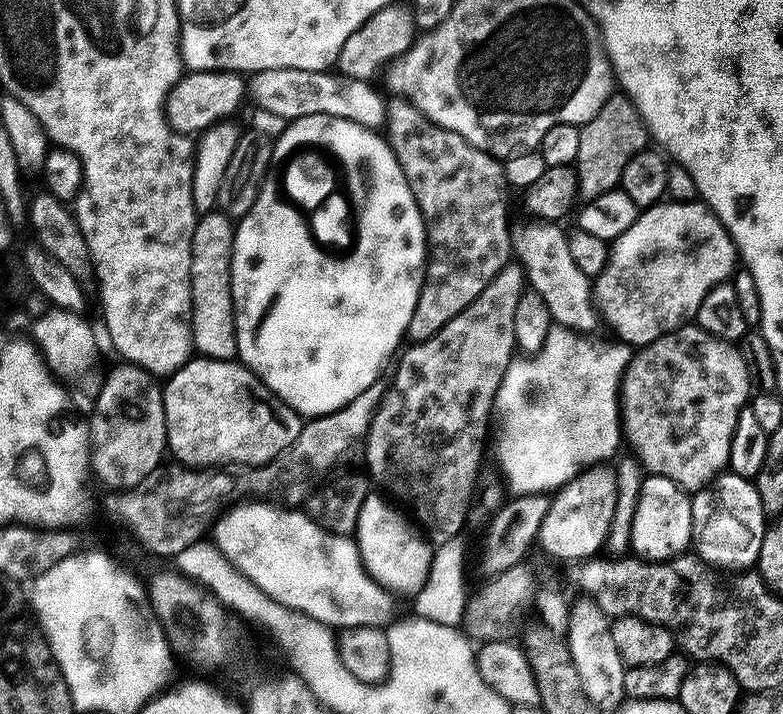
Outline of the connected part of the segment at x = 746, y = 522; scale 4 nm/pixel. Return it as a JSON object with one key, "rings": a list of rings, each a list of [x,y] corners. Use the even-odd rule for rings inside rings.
{"rings":[[[735,474],[723,475],[720,479],[715,481],[714,486],[709,486],[693,495],[692,501],[692,544],[694,545],[695,555],[699,556],[705,564],[711,566],[713,569],[721,570],[720,568],[748,568],[757,563],[760,558],[760,551],[762,550],[762,542],[764,541],[764,533],[766,531],[766,513],[762,502],[760,501],[760,495],[756,489],[755,483],[751,479]]]}

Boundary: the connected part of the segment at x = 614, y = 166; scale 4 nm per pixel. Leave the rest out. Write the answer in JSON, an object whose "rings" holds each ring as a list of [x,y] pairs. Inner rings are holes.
{"rings":[[[613,94],[598,110],[590,122],[586,122],[580,130],[582,142],[578,145],[578,158],[575,168],[585,193],[596,194],[611,192],[622,178],[622,170],[626,170],[626,162],[634,158],[634,154],[645,151],[649,147],[650,137],[644,120],[632,101],[623,94]]]}

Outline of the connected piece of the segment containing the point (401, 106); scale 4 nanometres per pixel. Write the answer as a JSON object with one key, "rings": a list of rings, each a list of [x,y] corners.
{"rings":[[[392,98],[384,109],[384,127],[388,145],[402,166],[404,177],[412,188],[416,205],[424,215],[426,233],[426,267],[420,287],[420,297],[408,323],[407,339],[413,345],[429,340],[446,322],[466,310],[488,286],[496,275],[513,259],[512,228],[508,224],[508,192],[510,185],[503,163],[489,152],[478,150],[462,134],[438,126],[426,118],[408,100]]]}

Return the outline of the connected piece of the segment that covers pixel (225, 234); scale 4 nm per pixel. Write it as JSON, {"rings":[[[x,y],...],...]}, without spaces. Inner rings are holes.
{"rings":[[[213,210],[196,221],[192,239],[192,340],[201,357],[236,360],[236,307],[232,301],[232,247],[236,229],[223,211]]]}

